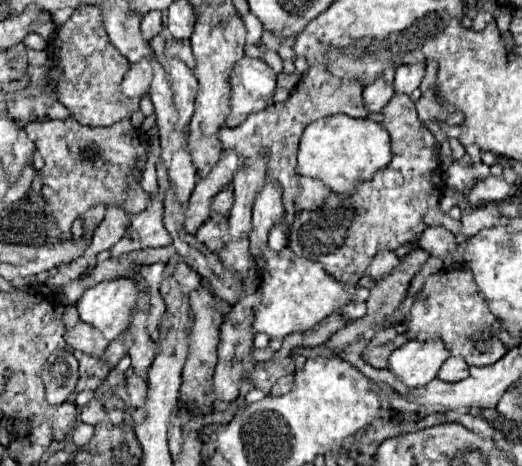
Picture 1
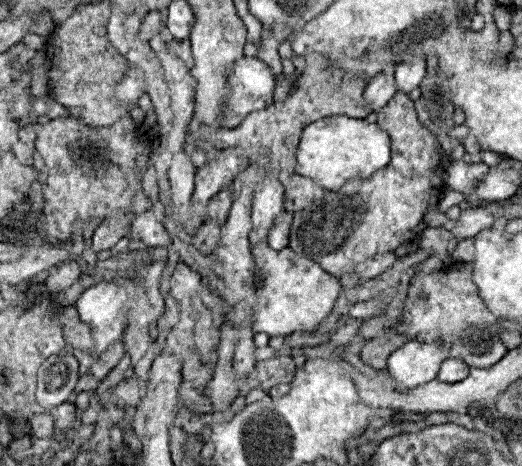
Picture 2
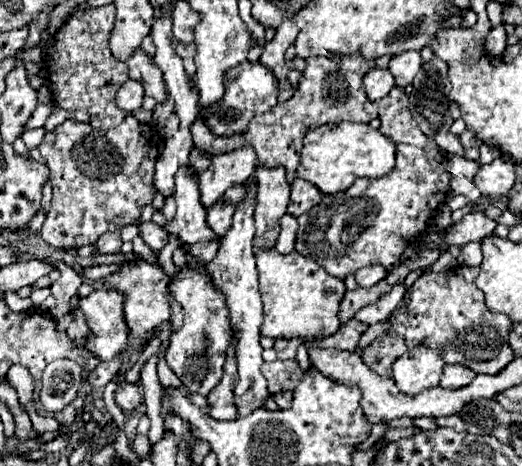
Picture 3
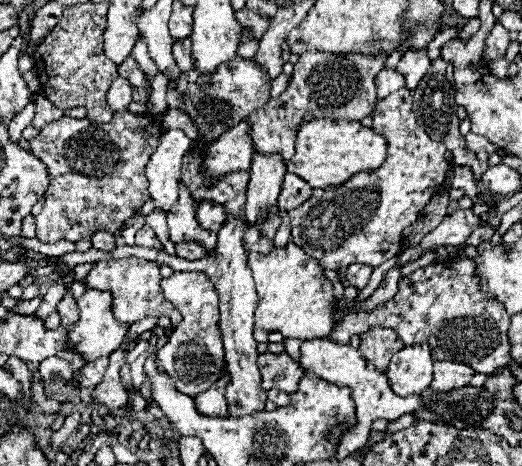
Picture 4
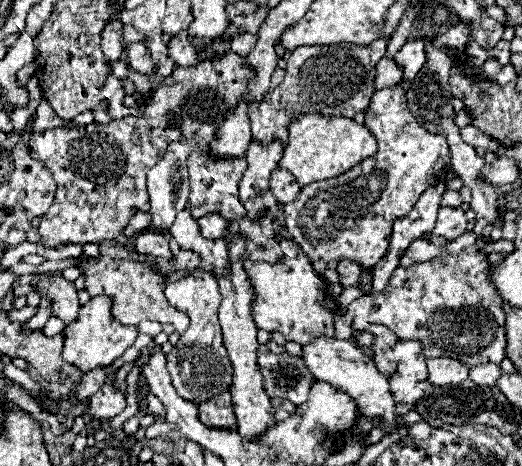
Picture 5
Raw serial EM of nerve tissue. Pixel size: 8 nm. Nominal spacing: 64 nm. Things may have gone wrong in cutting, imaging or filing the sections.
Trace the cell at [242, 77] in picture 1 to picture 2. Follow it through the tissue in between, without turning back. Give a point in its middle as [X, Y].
[250, 82]

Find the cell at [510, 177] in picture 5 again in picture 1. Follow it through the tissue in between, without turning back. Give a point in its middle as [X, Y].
[491, 190]

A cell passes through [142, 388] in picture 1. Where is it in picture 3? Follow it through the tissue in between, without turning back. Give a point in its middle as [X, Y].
[129, 397]

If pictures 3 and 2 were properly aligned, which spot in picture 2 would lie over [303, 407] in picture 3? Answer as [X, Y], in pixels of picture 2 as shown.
[298, 403]

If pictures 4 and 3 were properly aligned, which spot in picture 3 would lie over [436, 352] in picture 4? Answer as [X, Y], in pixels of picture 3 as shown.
[441, 356]

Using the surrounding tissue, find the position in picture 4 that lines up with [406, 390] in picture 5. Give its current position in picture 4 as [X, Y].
[401, 385]

